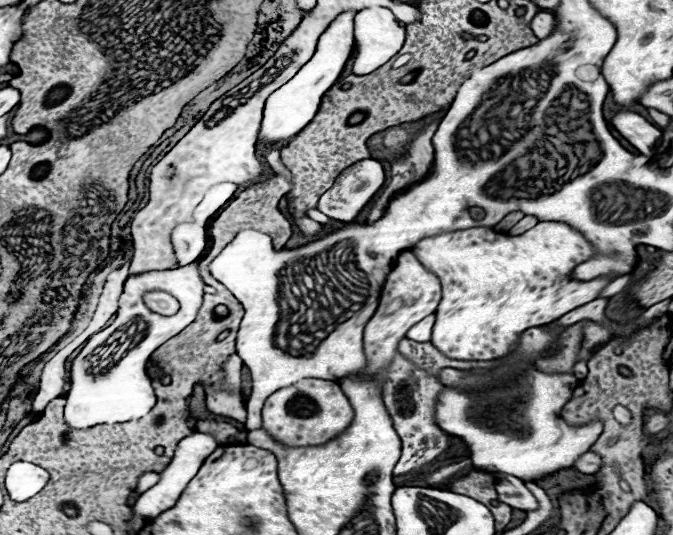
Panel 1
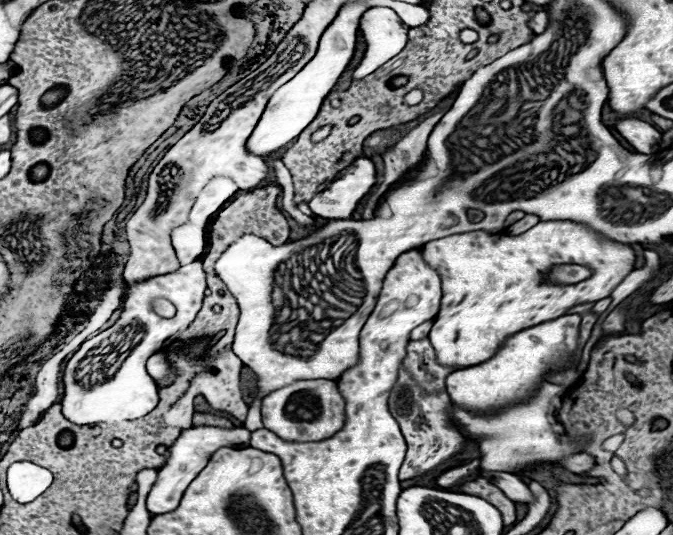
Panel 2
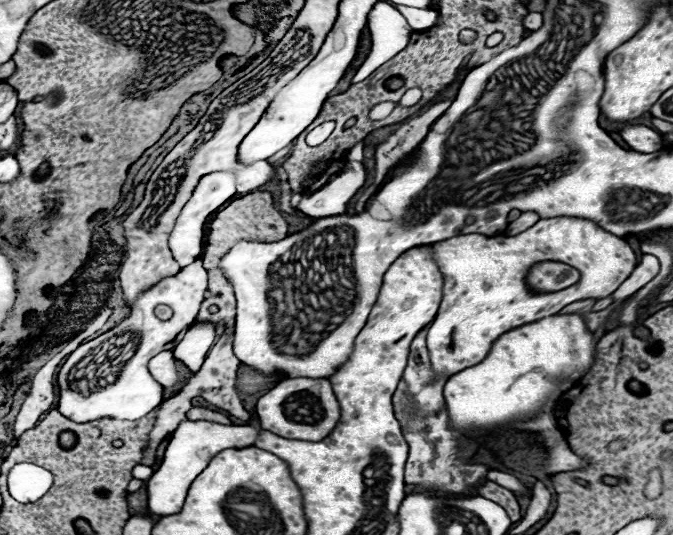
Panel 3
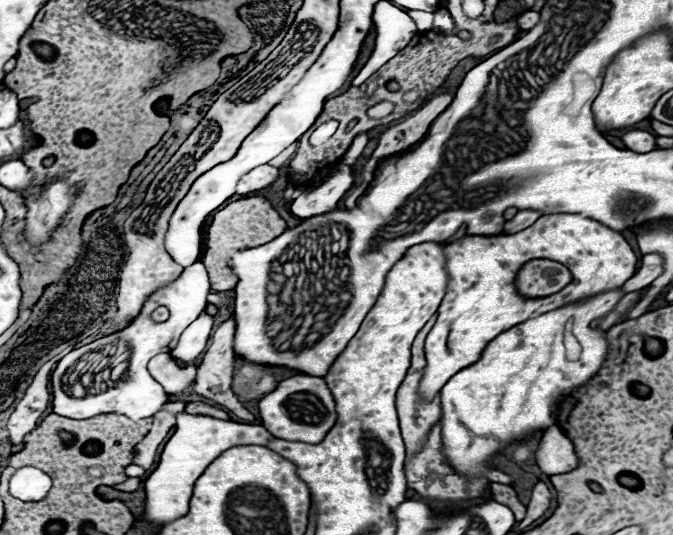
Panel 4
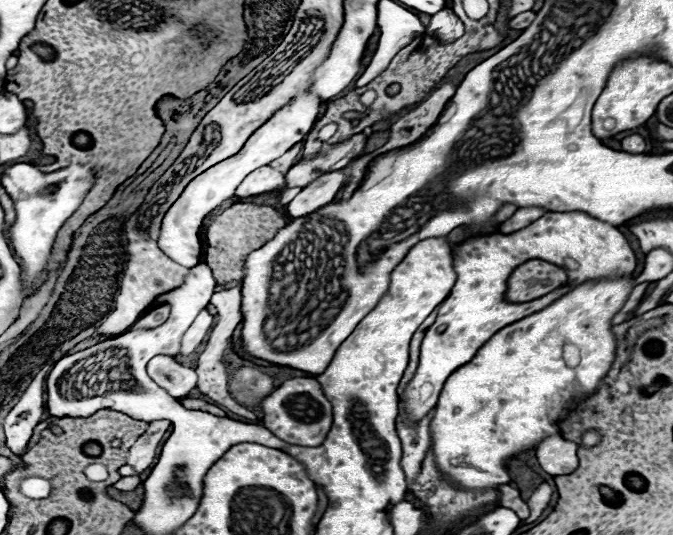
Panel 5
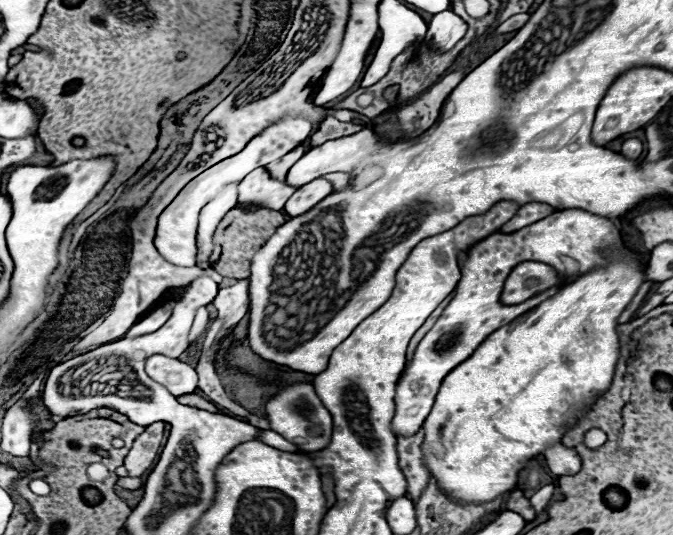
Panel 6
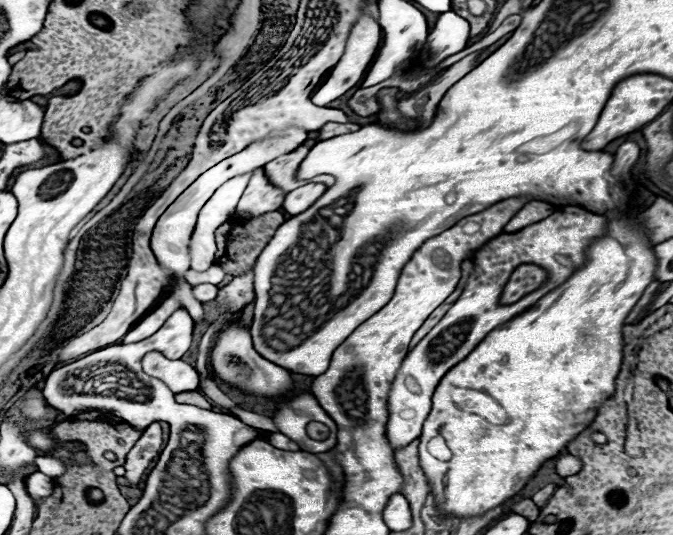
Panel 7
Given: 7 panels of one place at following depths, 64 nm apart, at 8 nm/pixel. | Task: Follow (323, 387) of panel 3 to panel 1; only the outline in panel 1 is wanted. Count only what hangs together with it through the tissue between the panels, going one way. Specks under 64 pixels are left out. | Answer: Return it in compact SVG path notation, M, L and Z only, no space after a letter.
M306 378L276 390L262 408L262 428L284 446L320 446L342 434L354 420L354 408L332 380Z

